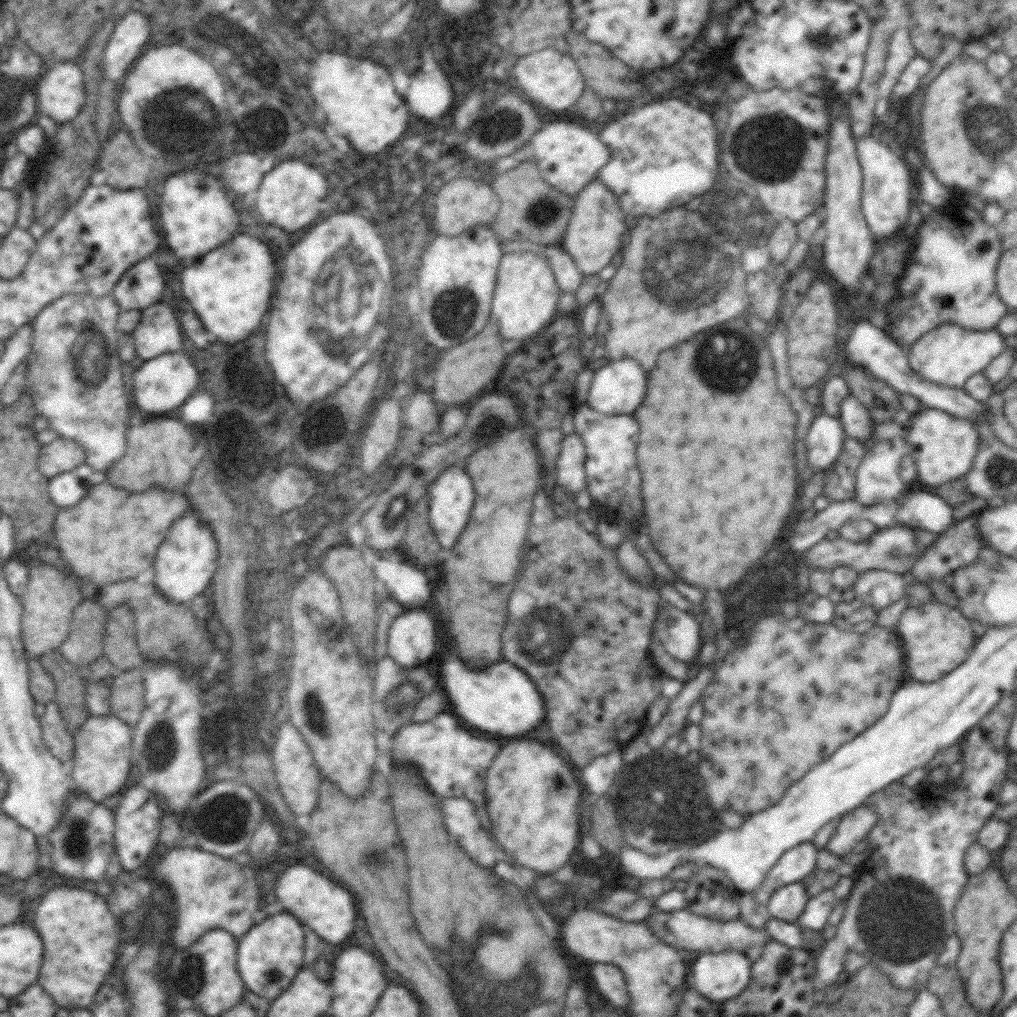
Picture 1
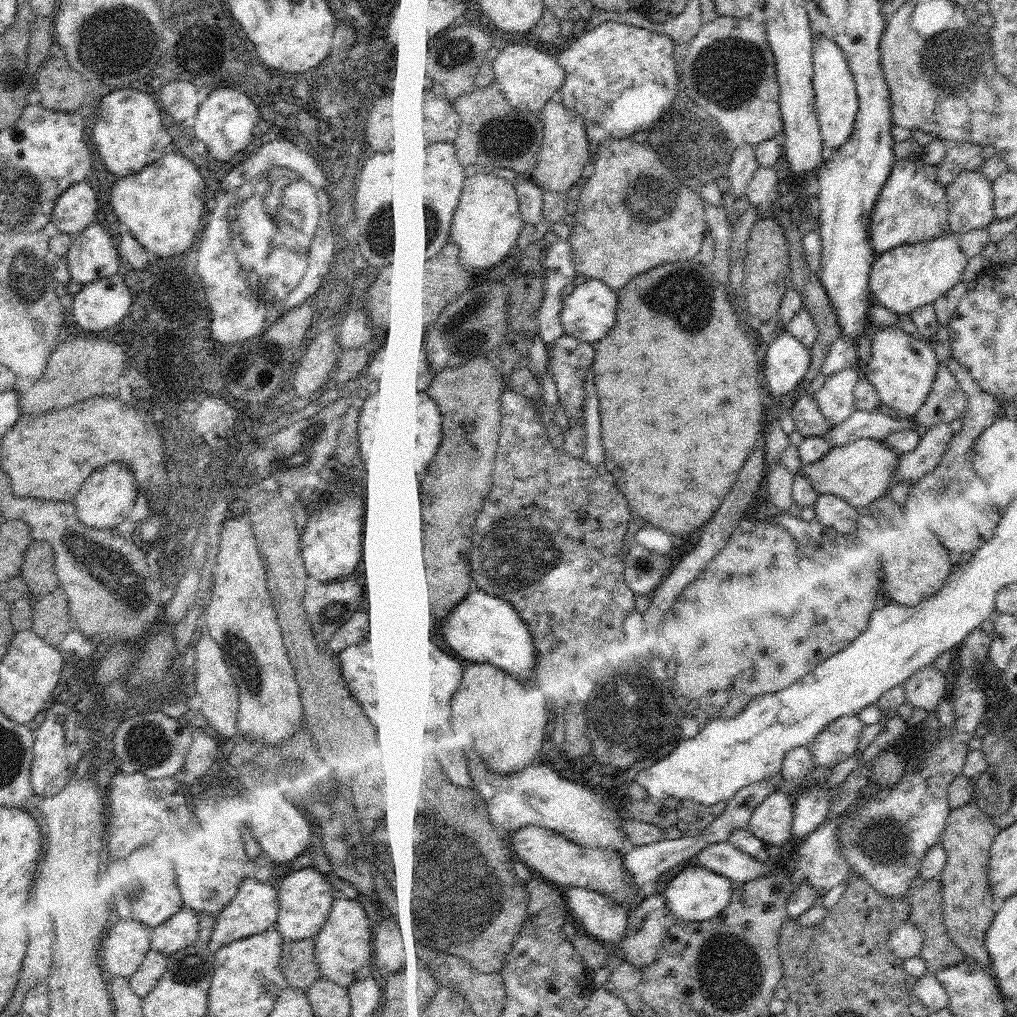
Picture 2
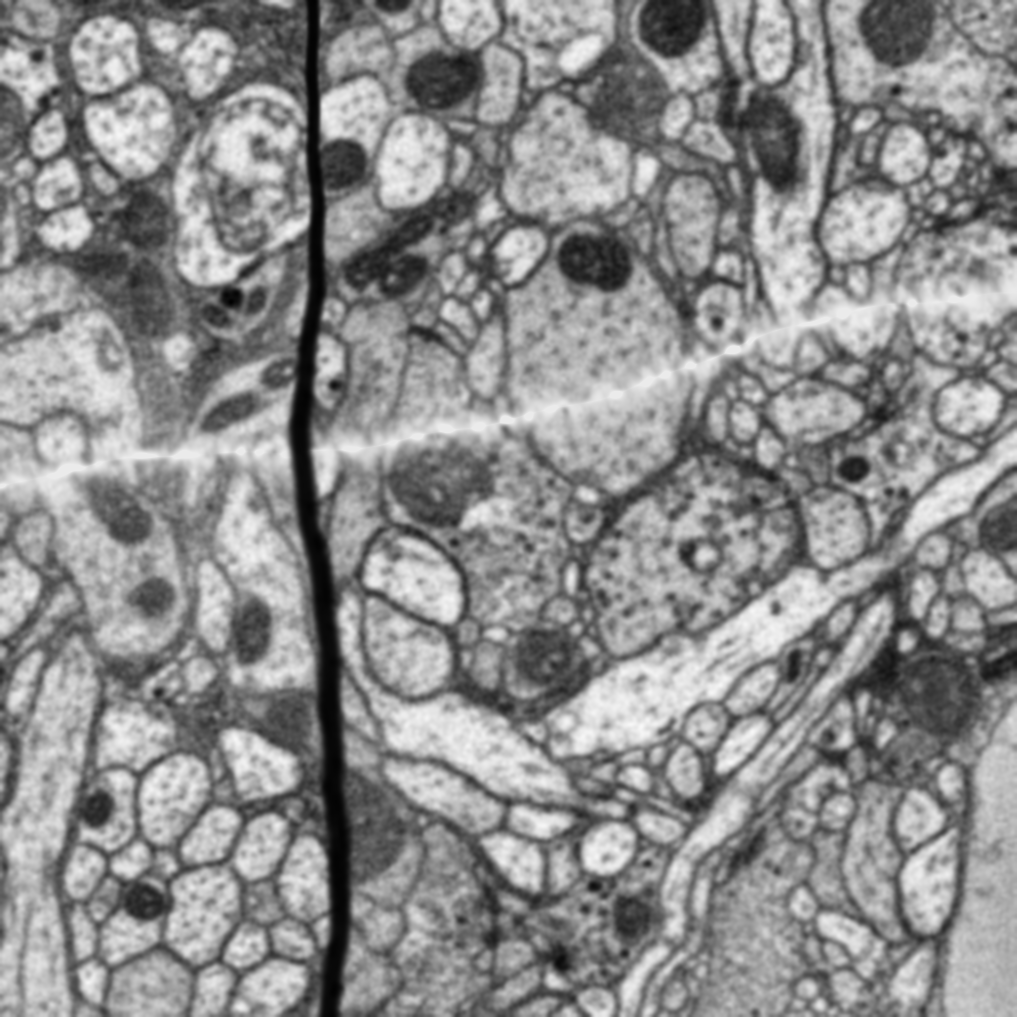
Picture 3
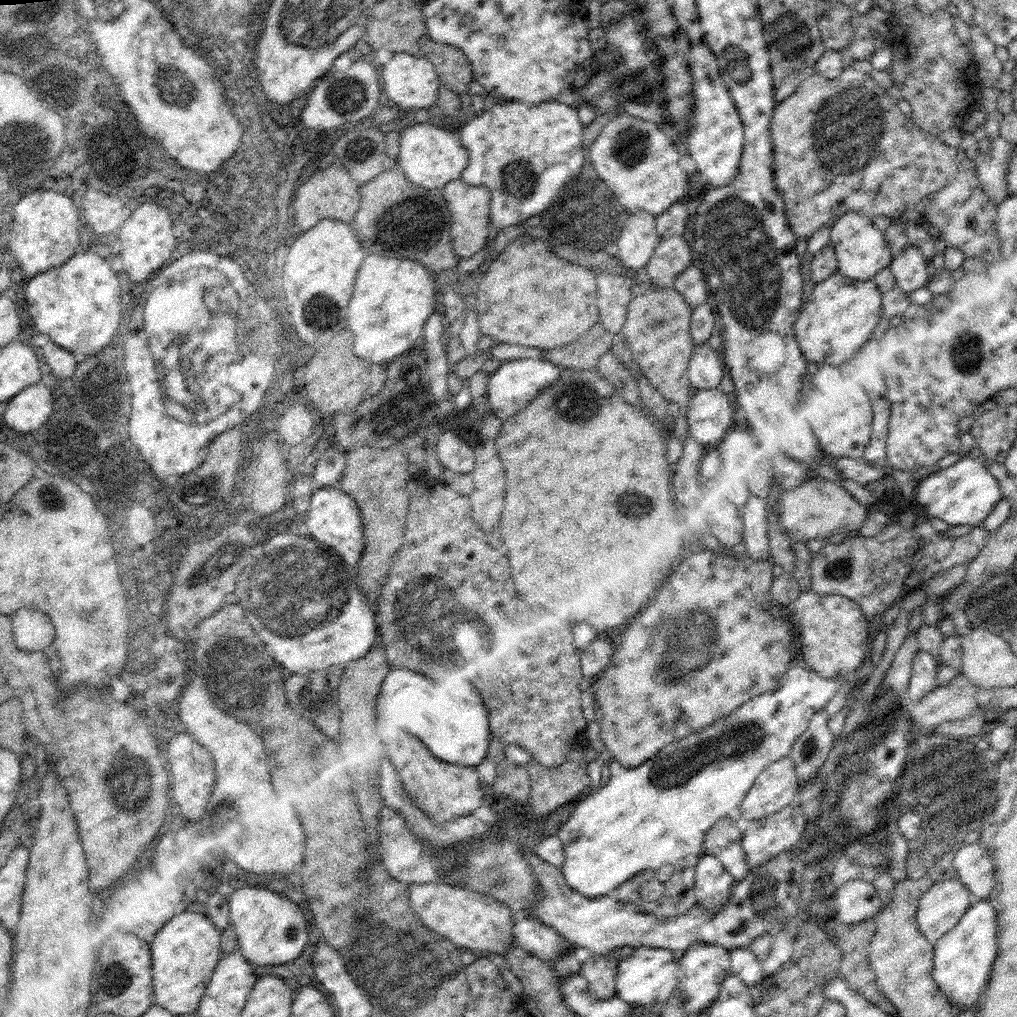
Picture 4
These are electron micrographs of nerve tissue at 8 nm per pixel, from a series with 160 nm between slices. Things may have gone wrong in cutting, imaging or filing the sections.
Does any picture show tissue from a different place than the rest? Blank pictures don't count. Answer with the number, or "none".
none

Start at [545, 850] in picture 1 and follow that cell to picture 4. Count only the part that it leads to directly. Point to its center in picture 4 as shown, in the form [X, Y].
[446, 792]

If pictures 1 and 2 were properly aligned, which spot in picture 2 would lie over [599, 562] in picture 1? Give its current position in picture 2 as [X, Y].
[563, 489]

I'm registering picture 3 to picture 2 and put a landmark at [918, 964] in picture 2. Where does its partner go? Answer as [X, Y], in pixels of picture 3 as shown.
[817, 923]

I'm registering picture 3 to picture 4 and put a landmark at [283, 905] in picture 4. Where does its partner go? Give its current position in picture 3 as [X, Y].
[293, 746]

